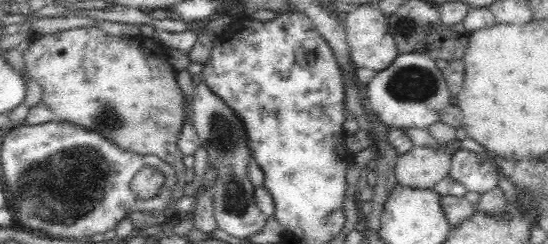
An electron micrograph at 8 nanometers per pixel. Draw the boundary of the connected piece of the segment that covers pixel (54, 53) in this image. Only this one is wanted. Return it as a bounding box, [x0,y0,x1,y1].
[25,26,186,206]

